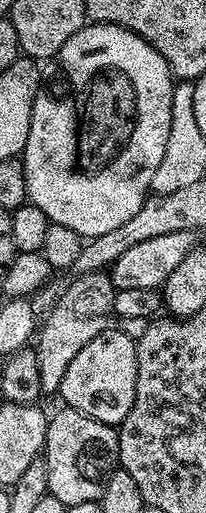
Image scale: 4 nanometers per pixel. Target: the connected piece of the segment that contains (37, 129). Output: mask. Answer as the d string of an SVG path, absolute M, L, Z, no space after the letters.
M88 22L61 49L55 54L53 60L55 72L44 78L39 85L39 91L33 101L33 117L29 125L29 141L25 145L23 154L23 168L25 169L25 181L27 182L27 197L29 202L37 205L45 217L57 225L66 225L73 229L73 233L84 237L94 237L101 233L110 233L117 229L117 225L125 225L137 209L149 197L153 173L157 173L157 165L161 165L161 157L165 157L165 141L169 141L169 121L171 120L171 102L175 92L175 83L169 65L149 41L145 41L137 33L133 33L128 27L113 25L112 23Z

